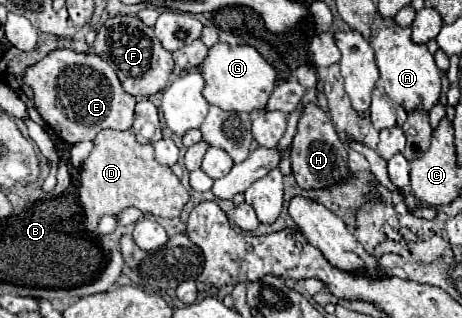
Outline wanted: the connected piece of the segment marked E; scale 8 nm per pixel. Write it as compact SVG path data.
M54 49L24 71L24 83L34 91L36 111L66 143L92 141L102 129L126 131L132 127L136 97L128 95L116 71L94 53Z

